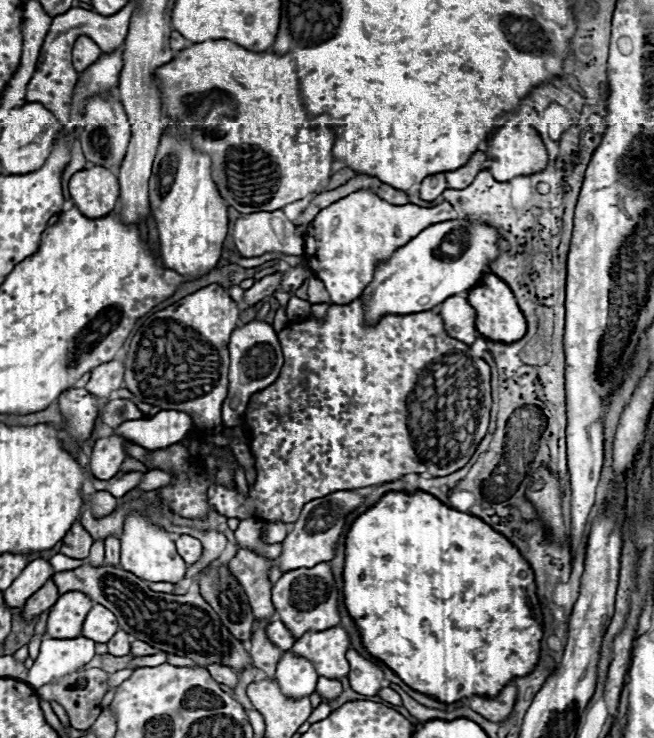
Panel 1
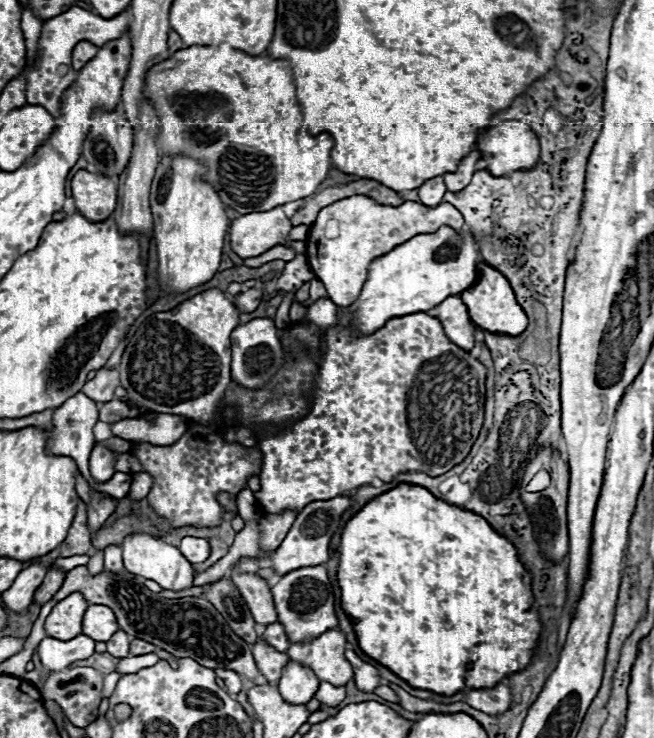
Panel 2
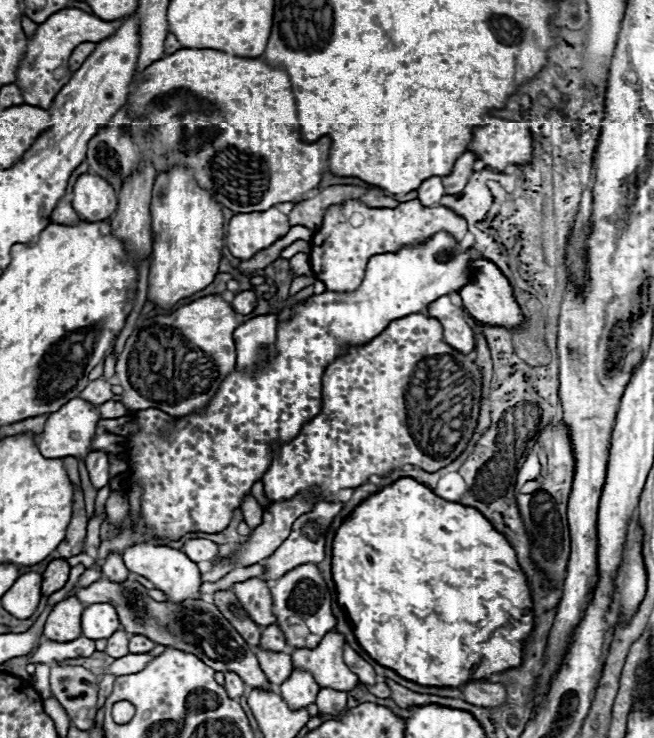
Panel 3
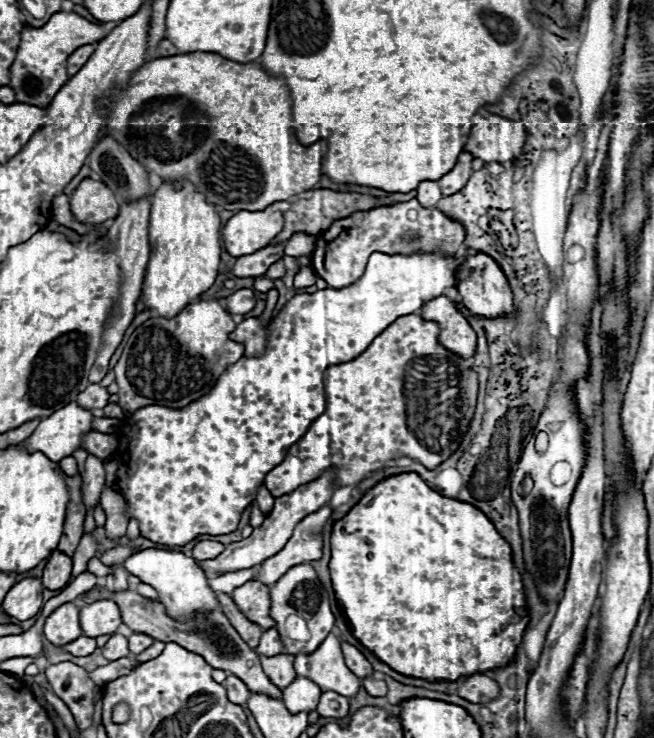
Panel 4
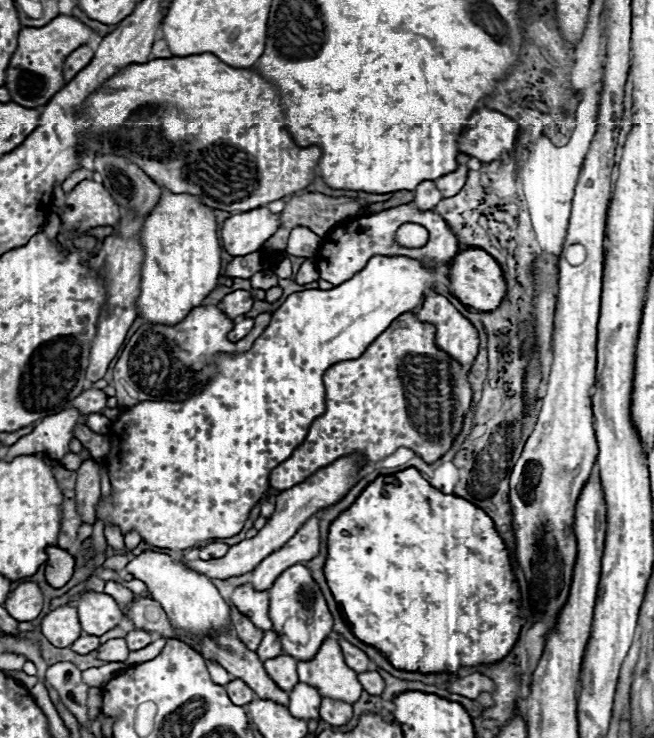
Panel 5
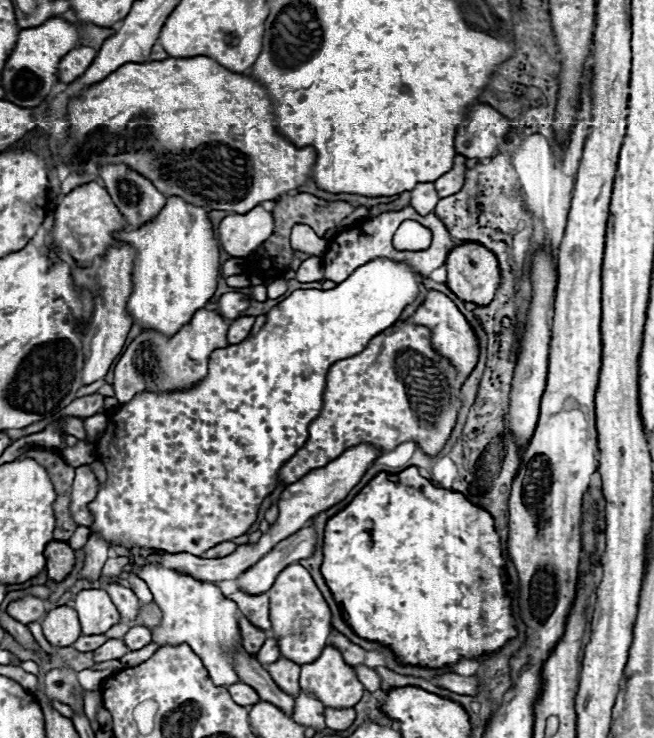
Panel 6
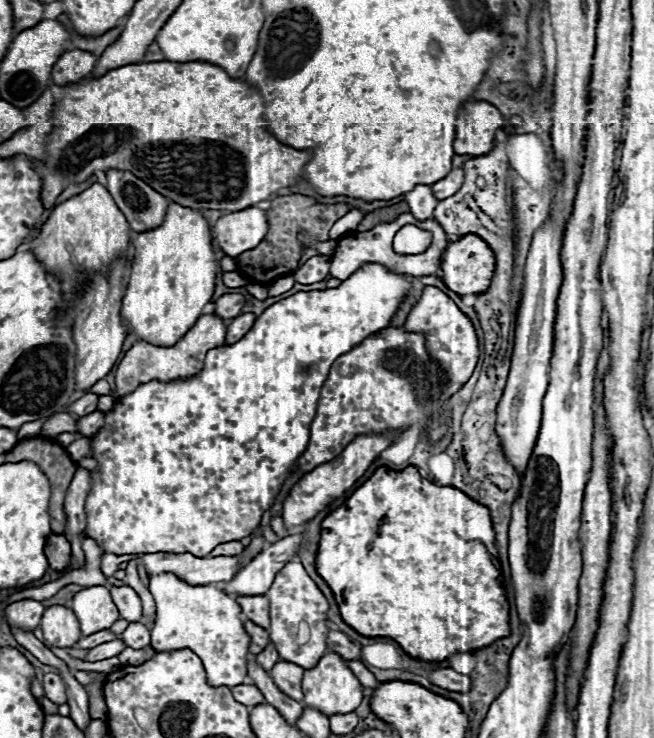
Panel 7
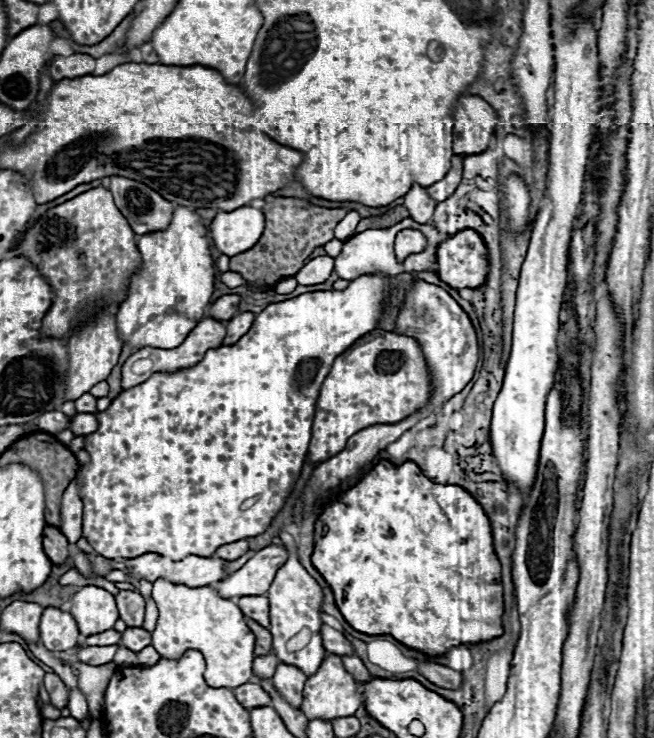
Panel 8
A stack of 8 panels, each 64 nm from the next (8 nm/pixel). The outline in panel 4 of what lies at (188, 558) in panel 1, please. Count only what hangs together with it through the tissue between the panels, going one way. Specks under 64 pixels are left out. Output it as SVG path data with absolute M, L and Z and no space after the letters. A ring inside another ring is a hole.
M206 540L206 542L196 542L196 546L192 550L192 556L196 560L210 560L210 558L216 558L218 554L222 554L222 550L224 550L224 544Z

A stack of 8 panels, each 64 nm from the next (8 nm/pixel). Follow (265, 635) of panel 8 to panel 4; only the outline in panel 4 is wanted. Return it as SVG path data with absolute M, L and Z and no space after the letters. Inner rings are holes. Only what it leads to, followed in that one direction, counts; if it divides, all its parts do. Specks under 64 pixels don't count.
M218 594L218 600L222 604L222 612L226 614L226 618L230 620L230 624L238 630L240 638L250 646L250 648L256 648L258 646L258 640L262 636L262 628L260 626L254 626L240 610L238 606L234 606L234 600L228 596L228 594Z

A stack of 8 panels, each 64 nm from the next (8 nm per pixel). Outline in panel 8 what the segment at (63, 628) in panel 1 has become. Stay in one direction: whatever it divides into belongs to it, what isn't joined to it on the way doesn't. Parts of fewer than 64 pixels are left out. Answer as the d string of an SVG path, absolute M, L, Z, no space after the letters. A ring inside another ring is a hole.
M44 608L40 620L40 642L50 652L64 652L78 646L78 626L68 612L58 608Z

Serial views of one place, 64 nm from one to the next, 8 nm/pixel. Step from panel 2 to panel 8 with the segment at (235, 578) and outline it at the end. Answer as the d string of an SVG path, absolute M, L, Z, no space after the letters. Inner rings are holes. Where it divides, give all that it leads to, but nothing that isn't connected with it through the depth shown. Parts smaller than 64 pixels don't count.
M242 596L238 600L244 616L256 620L260 626L269 626L269 600L266 596Z

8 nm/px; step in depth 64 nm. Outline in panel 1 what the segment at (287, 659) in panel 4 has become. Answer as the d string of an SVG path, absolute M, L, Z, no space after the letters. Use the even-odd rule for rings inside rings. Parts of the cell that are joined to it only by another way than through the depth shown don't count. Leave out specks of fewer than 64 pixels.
M258 622L262 628L254 630L252 634L252 646L250 646L250 656L252 656L252 664L260 670L266 672L268 678L274 680L274 674L276 674L276 666L282 658L282 652L266 638L266 632L264 632L264 626L268 622Z

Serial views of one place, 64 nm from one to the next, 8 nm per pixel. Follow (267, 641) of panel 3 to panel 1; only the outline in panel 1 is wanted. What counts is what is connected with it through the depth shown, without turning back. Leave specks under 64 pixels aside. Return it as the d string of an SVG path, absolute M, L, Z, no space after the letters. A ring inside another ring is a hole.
M274 620L274 622L270 622L270 624L266 626L266 634L268 634L270 642L272 642L274 646L278 646L282 652L290 650L290 646L294 644L294 638L292 638L292 634L286 630L286 626L284 626L280 620Z

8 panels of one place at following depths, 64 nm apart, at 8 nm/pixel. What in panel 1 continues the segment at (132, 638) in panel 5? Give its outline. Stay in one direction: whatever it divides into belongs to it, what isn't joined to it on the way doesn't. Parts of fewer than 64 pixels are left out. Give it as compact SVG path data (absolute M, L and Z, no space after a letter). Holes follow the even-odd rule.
M134 640L132 642L132 656L150 656L150 654L156 654L158 650L154 650L150 644L142 642L142 640Z

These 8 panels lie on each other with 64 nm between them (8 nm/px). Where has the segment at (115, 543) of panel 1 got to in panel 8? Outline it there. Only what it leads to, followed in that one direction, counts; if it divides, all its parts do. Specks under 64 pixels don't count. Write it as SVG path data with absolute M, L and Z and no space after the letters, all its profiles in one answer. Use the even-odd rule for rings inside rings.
M120 590L120 594L116 596L118 602L118 610L120 610L120 618L126 622L126 626L142 626L144 624L144 608L146 602L138 592L130 592L130 590Z

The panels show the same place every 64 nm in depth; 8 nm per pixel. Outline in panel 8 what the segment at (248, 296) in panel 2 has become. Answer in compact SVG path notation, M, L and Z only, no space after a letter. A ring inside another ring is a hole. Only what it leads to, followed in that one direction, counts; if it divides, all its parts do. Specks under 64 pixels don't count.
M236 294L222 296L222 298L218 298L218 300L210 306L208 316L214 318L214 320L220 320L220 322L230 320L232 316L238 314L238 304L240 304L240 296L236 296Z

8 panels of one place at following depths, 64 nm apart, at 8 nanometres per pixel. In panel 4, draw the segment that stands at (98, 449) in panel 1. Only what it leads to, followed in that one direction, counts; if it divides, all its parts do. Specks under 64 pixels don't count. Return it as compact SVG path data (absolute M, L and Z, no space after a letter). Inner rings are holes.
M88 456L84 464L84 474L82 474L82 502L86 510L94 510L98 500L100 500L100 490L104 486L106 470L104 462L98 460L96 456Z

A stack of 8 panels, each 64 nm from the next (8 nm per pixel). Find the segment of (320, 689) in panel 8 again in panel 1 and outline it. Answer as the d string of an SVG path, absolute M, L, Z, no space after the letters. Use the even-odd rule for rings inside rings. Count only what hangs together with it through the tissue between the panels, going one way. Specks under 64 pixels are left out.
M334 626L324 632L308 632L294 642L290 652L294 656L302 656L310 660L318 672L318 676L340 680L346 678L350 666L346 662L346 650L350 646L350 638L344 628Z

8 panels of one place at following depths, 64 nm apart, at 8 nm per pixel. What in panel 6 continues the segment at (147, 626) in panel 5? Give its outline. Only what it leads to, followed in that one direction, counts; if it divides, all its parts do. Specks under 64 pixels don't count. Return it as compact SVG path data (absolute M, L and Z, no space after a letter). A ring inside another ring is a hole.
M156 604L140 606L140 610L138 610L138 620L140 620L140 624L144 624L144 626L154 628L154 626L160 624L160 618L162 618L162 612L158 610Z

